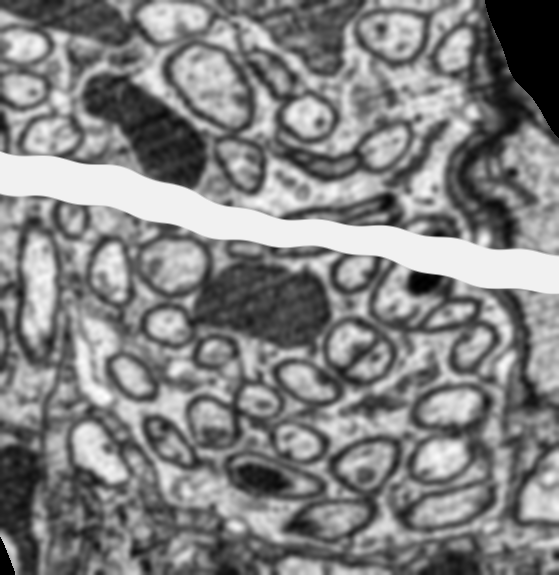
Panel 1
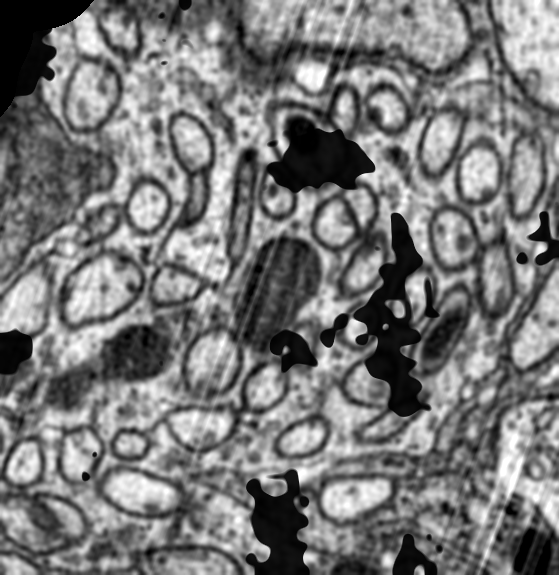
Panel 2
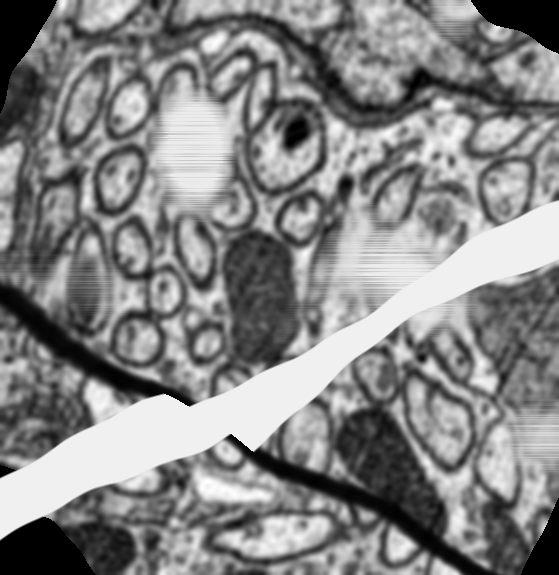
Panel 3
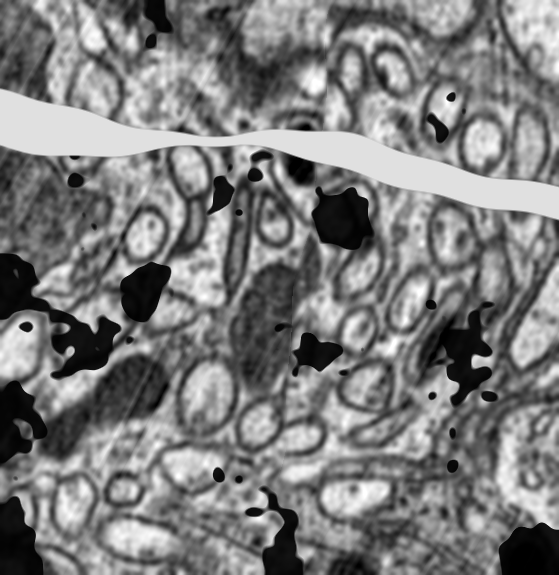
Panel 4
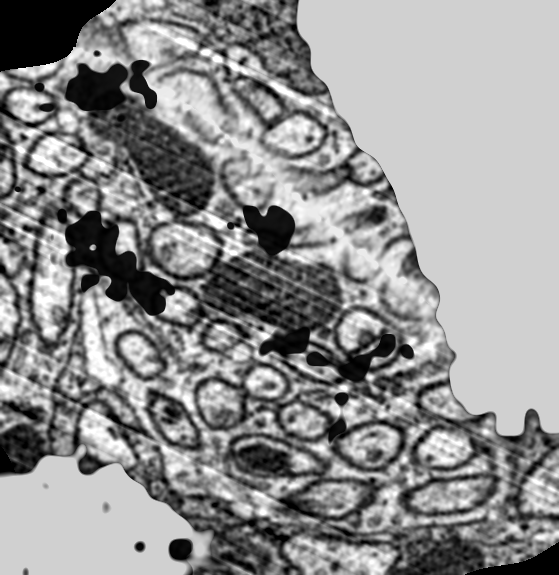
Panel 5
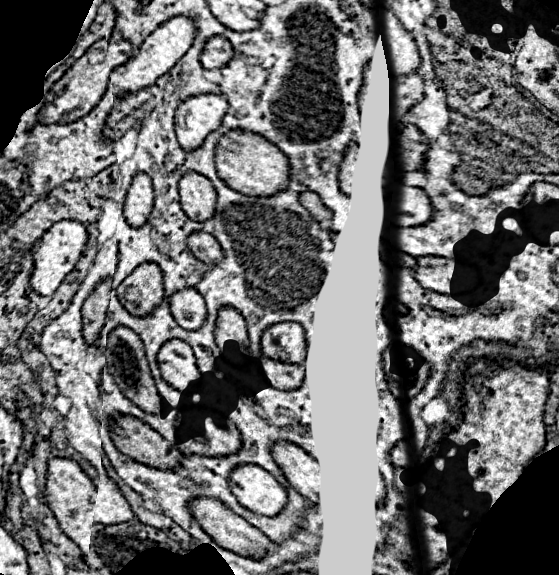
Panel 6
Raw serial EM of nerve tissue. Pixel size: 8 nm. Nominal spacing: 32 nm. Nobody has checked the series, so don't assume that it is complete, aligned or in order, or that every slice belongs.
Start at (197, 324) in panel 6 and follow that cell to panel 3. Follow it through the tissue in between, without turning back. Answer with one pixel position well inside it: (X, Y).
(165, 293)

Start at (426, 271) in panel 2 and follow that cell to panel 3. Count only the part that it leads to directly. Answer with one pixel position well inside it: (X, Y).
(131, 245)

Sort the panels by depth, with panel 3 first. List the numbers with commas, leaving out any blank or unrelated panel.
3, 5, 1, 6, 4, 2

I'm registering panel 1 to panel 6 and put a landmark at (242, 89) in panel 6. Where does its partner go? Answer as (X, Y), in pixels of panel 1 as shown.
(117, 221)

